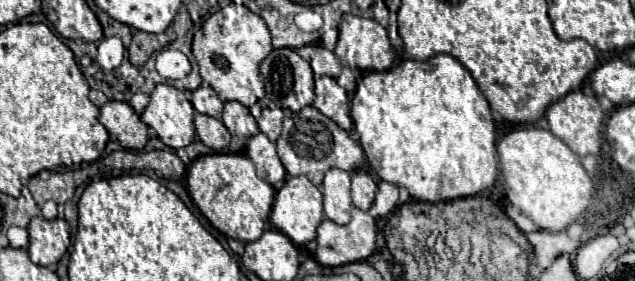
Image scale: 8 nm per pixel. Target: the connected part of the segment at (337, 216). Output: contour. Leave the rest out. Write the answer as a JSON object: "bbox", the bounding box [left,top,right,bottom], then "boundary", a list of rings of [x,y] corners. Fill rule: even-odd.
{"bbox":[321,169,351,225],"boundary":[[[329,169],[321,185],[325,217],[337,225],[351,221],[351,177],[343,169]]]}

